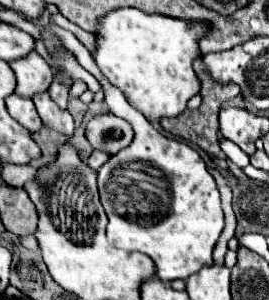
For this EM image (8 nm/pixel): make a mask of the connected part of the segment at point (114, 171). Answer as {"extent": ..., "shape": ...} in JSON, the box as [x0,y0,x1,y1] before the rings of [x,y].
{"extent":[49,24,223,282],"shape":[[[49,24],[49,28],[77,56],[79,64],[103,84],[105,104],[109,110],[127,120],[135,130],[133,142],[113,154],[99,168],[99,194],[109,216],[109,242],[121,250],[147,254],[155,262],[155,276],[163,282],[177,278],[185,280],[203,266],[211,266],[211,254],[223,230],[223,210],[215,178],[207,172],[199,152],[185,142],[171,140],[155,130],[151,122],[147,122],[145,116],[125,100],[123,92],[109,84],[93,62],[89,50],[71,32],[55,24]]]}

